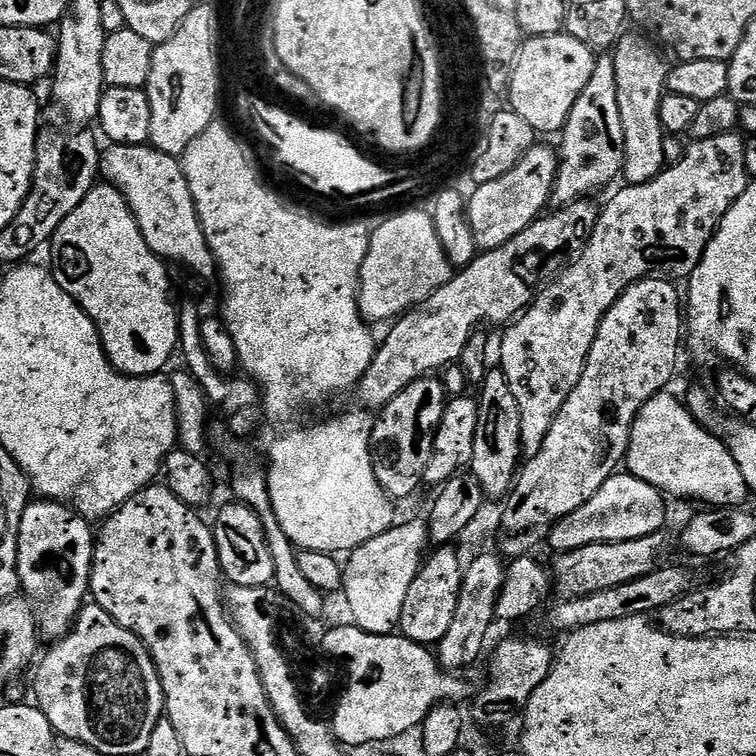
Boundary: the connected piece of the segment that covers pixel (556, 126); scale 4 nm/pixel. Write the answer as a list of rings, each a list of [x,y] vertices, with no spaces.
[[[564,32],[527,37],[520,47],[520,57],[509,82],[506,100],[511,111],[522,114],[538,134],[559,133],[570,118],[570,110],[574,110],[574,102],[578,102],[578,94],[586,90],[586,82],[590,82],[590,74],[594,74],[596,61],[591,48],[582,46],[578,38]]]

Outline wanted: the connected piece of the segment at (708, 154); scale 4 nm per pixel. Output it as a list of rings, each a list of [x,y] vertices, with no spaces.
[[[736,132],[718,134],[718,138],[692,140],[679,159],[669,163],[653,180],[645,184],[628,184],[621,192],[614,193],[612,201],[600,208],[594,234],[590,234],[582,254],[549,280],[531,306],[503,329],[498,366],[506,374],[506,382],[510,382],[510,391],[518,402],[518,414],[522,418],[520,450],[525,457],[531,458],[542,450],[542,442],[546,442],[554,418],[558,418],[562,406],[566,406],[566,398],[570,398],[574,386],[578,386],[582,378],[590,346],[594,346],[598,326],[602,318],[606,318],[610,306],[618,302],[630,285],[640,280],[657,274],[664,278],[687,278],[700,265],[716,227],[722,218],[726,218],[726,210],[730,210],[748,189],[750,177],[746,170],[744,142],[745,137]]]

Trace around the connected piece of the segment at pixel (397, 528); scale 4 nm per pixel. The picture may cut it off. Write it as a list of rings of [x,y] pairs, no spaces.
[[[412,520],[409,524],[397,523],[378,534],[378,538],[370,538],[370,542],[352,549],[347,557],[348,564],[346,560],[343,565],[342,596],[348,599],[348,608],[352,611],[351,619],[355,627],[364,632],[392,634],[397,631],[402,606],[406,602],[406,590],[410,590],[410,582],[414,582],[422,557],[430,548],[427,523],[420,520]]]

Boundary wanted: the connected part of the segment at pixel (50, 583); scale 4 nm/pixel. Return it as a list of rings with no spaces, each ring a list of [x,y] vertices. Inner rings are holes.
[[[40,498],[29,503],[28,509],[22,514],[22,522],[18,526],[20,587],[38,605],[38,631],[45,641],[61,640],[67,632],[72,631],[72,626],[89,595],[88,579],[92,573],[93,551],[93,525],[67,503]]]

